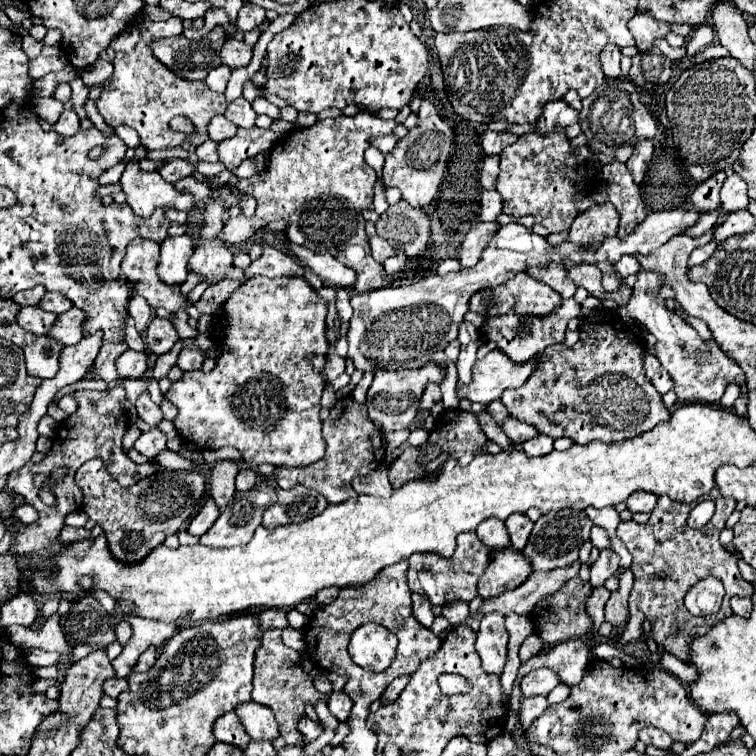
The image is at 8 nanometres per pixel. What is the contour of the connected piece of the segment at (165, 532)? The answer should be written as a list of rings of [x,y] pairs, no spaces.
[[[99,458],[83,464],[75,474],[77,486],[83,490],[83,512],[95,520],[105,532],[111,556],[123,564],[137,564],[155,546],[163,544],[167,536],[177,534],[185,520],[193,518],[205,500],[205,474],[199,470],[165,470],[159,468],[151,478],[145,478],[131,488],[123,488],[105,470]]]

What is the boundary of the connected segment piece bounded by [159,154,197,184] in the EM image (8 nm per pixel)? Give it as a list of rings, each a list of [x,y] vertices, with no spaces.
[[[189,154],[189,160],[169,160],[169,164],[165,164],[161,170],[159,170],[159,174],[167,180],[167,182],[171,182],[171,184],[175,184],[177,180],[181,180],[183,176],[191,176],[193,174],[193,162],[197,160],[197,156],[195,154]]]

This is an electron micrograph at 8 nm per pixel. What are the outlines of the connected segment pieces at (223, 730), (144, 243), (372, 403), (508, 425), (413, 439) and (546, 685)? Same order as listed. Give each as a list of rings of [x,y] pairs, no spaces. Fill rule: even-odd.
[[[227,712],[227,714],[223,714],[219,720],[215,720],[213,732],[215,732],[217,742],[233,744],[233,746],[237,746],[237,748],[241,748],[241,750],[245,750],[247,744],[249,744],[249,740],[251,740],[251,738],[247,736],[247,732],[245,732],[245,728],[243,728],[243,724],[239,722],[239,718],[237,718],[235,712]]]
[[[137,238],[127,246],[127,254],[123,258],[123,272],[133,286],[133,296],[143,296],[149,306],[161,306],[169,312],[189,308],[187,298],[179,292],[179,286],[167,286],[159,280],[157,262],[159,244],[155,244],[153,240]]]
[[[427,364],[423,368],[417,370],[383,370],[383,372],[375,372],[373,384],[367,392],[367,412],[369,412],[369,420],[381,430],[381,432],[393,432],[393,430],[401,430],[401,428],[409,428],[417,410],[419,410],[419,398],[425,390],[425,386],[429,382],[441,382],[443,380],[445,370],[439,368],[437,364]]]
[[[507,418],[503,422],[503,432],[515,442],[515,444],[523,444],[523,440],[529,440],[537,434],[537,430],[529,424],[523,424],[521,420],[513,420],[513,418]]]
[[[418,428],[411,431],[408,437],[408,442],[410,442],[411,446],[418,447],[427,442],[429,435],[430,432],[428,430],[425,430],[424,428]]]
[[[537,668],[523,678],[521,690],[525,696],[547,696],[557,684],[559,684],[559,676],[553,670]]]

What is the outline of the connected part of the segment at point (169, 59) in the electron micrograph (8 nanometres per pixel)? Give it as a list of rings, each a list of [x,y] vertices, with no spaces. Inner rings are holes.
[[[213,28],[213,32],[199,40],[189,40],[185,36],[161,38],[153,42],[153,54],[177,76],[185,80],[205,80],[211,68],[221,66],[221,46],[223,32]]]

